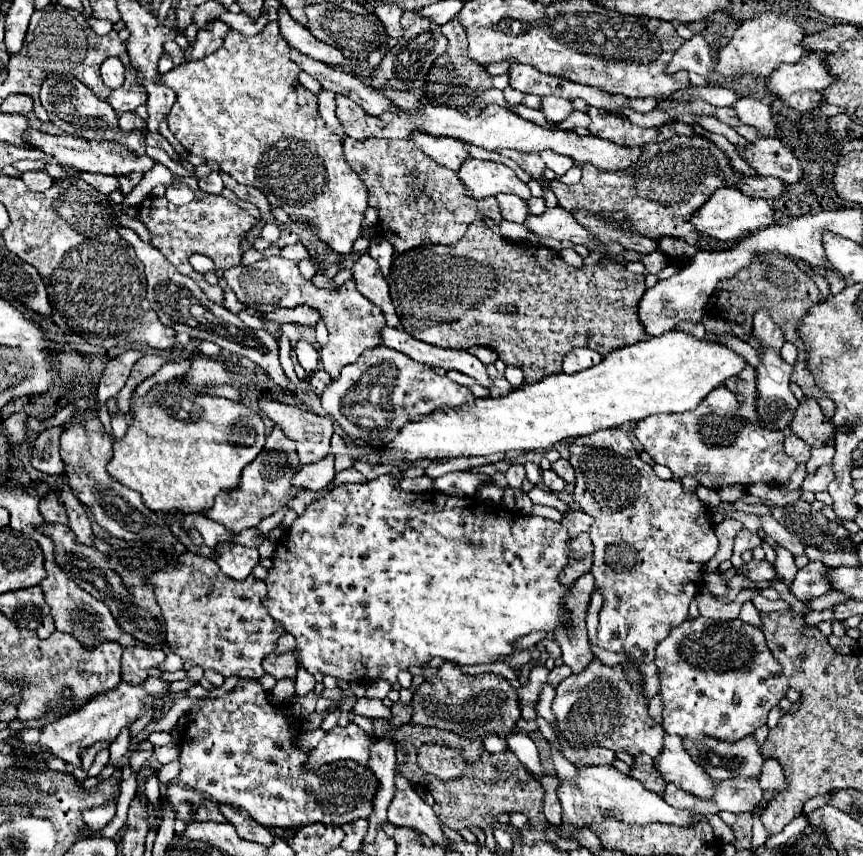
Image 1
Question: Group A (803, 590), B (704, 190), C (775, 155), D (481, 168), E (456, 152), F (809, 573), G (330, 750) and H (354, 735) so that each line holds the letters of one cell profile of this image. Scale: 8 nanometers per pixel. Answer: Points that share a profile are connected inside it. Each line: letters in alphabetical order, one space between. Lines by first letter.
A F
B
C
D
E
G H

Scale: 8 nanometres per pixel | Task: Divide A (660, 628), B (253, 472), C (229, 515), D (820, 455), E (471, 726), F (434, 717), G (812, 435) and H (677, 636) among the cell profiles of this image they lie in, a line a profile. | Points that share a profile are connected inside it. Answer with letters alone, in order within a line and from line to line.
A
B C
D
E F
G
H

